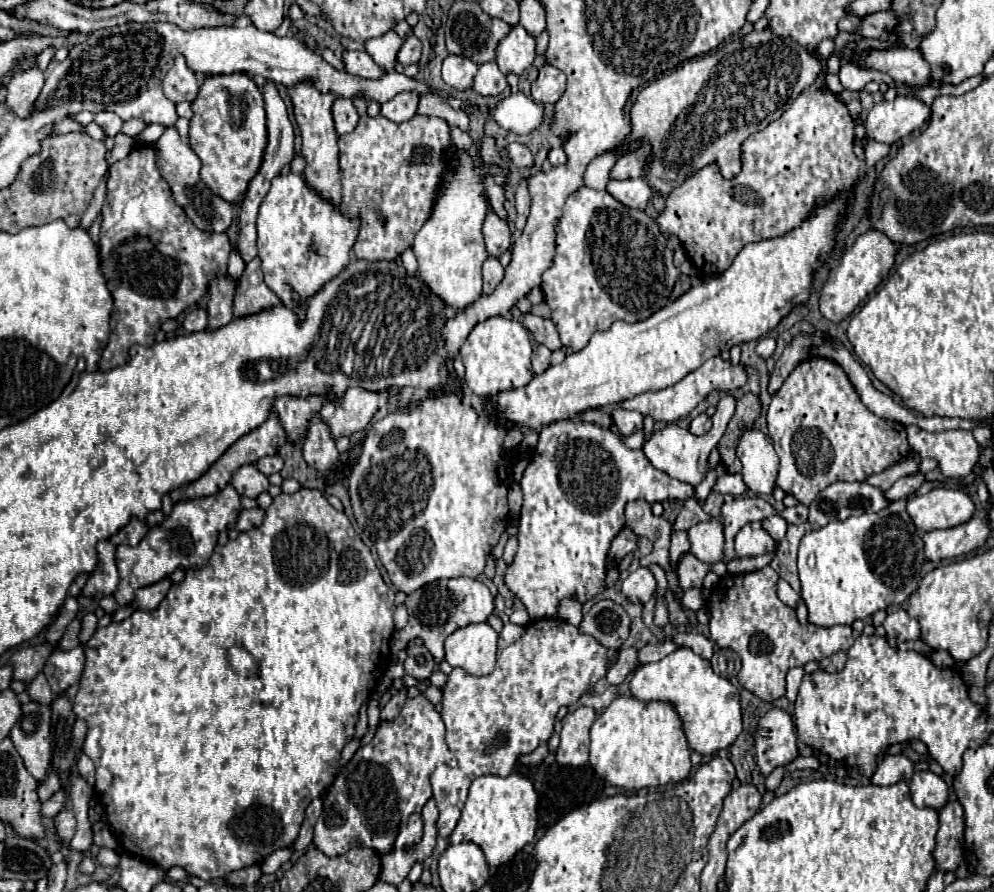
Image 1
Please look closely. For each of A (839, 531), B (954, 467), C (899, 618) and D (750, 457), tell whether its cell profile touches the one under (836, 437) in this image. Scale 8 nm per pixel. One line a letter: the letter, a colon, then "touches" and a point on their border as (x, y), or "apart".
A: apart
B: touches (907, 438)
C: apart
D: touches (778, 458)

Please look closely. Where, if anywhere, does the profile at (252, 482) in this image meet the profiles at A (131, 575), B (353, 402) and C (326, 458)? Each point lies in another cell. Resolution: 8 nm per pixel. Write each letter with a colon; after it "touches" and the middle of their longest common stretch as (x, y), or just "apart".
A: touches (235, 489)
B: apart
C: apart

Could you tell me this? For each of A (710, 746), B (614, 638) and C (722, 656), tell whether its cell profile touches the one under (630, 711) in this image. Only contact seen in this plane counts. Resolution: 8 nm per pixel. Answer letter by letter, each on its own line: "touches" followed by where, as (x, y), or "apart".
A: touches (675, 709)
B: apart
C: apart

